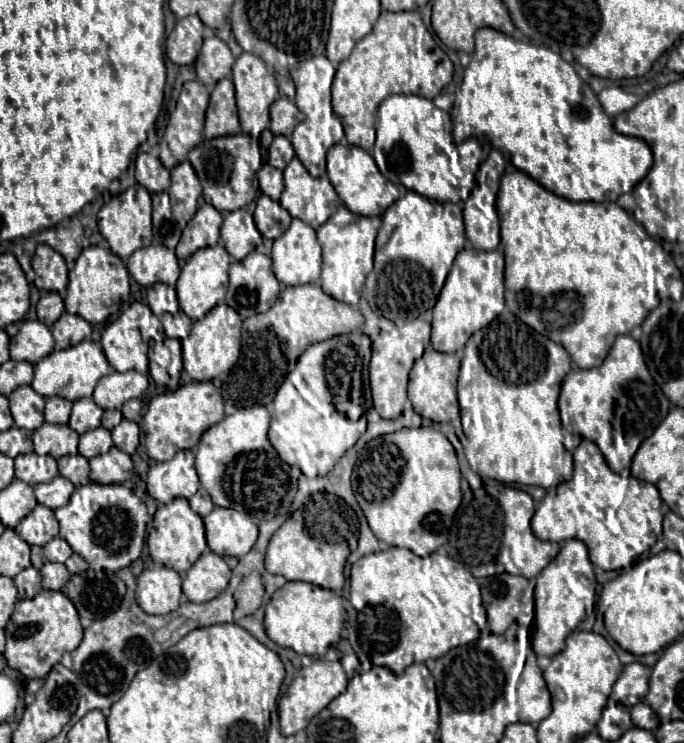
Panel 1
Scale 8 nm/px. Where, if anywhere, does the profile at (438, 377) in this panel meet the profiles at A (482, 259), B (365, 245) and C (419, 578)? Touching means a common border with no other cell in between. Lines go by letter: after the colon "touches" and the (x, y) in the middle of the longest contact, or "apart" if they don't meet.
A: touches (440, 350)
B: apart
C: apart

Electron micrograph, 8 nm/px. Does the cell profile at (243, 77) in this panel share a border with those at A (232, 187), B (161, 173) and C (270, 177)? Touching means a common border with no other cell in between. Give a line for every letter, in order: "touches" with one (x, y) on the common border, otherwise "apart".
A: touches (250, 136)
B: apart
C: apart

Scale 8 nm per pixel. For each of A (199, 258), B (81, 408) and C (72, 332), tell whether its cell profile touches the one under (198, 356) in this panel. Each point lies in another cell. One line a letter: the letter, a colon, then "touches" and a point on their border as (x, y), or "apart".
A: touches (209, 311)
B: apart
C: apart

